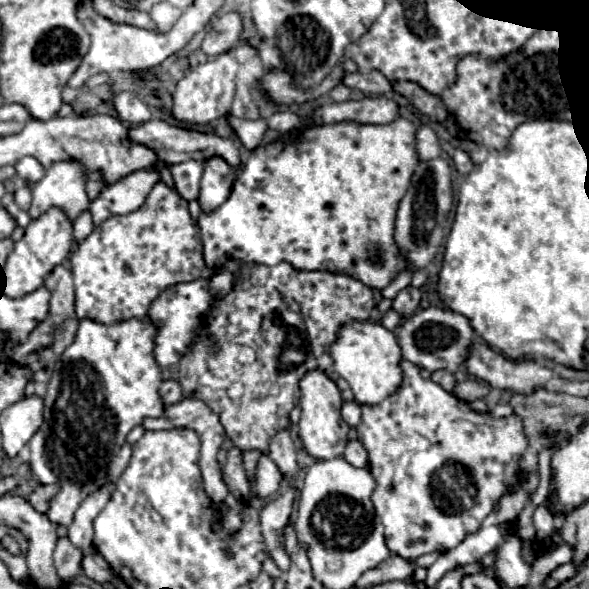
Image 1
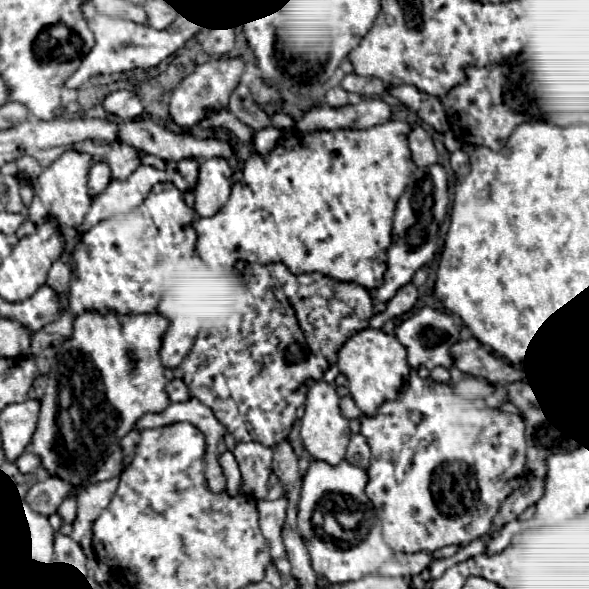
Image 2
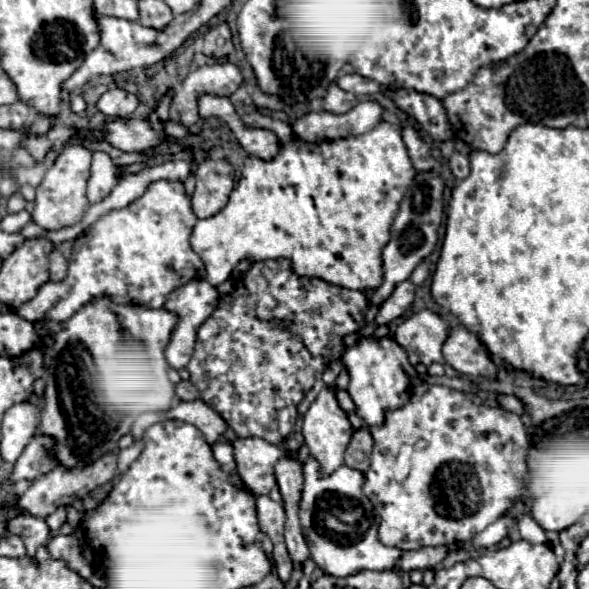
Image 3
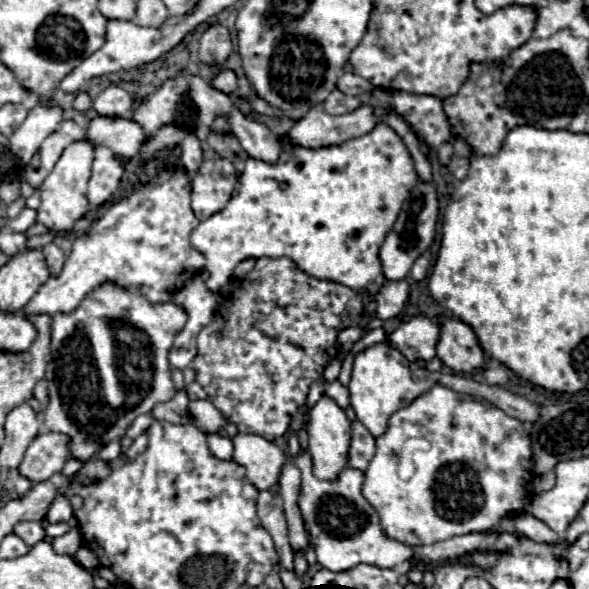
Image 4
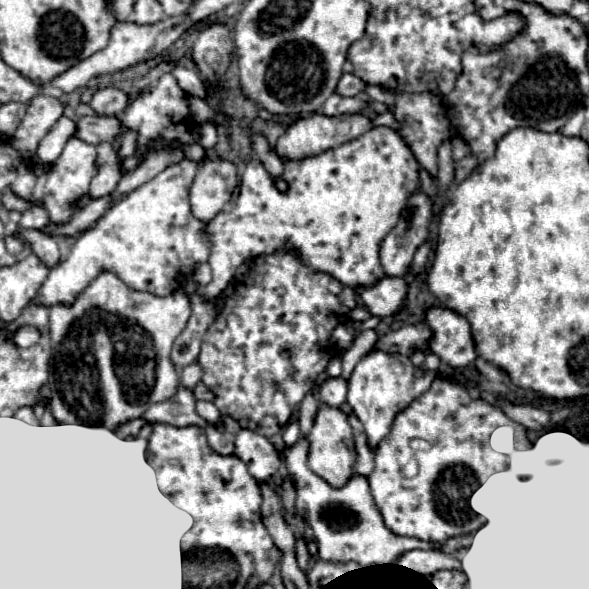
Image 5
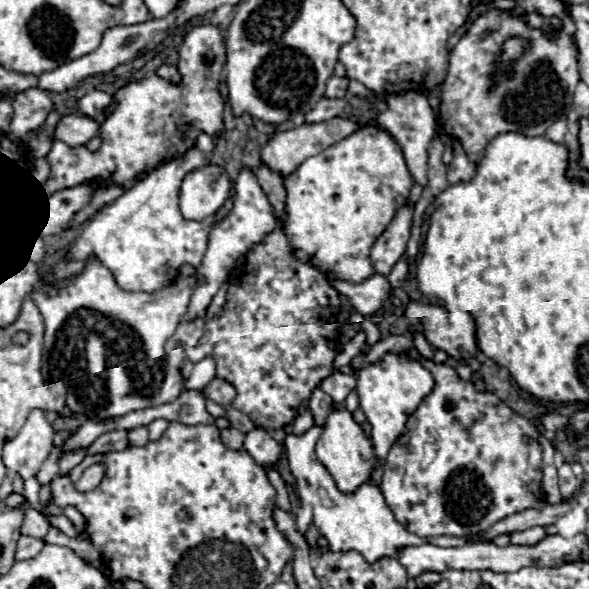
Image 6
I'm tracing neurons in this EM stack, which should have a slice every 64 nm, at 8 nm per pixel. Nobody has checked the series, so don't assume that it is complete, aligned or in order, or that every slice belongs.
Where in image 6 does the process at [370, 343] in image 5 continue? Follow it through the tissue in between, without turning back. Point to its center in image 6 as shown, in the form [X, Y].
[373, 335]

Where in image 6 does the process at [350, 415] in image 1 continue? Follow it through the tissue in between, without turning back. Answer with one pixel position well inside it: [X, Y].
[338, 385]

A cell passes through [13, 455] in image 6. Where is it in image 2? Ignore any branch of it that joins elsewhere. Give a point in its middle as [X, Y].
[20, 421]

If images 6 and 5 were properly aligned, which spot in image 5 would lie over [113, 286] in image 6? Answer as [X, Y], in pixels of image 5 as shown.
[122, 284]

